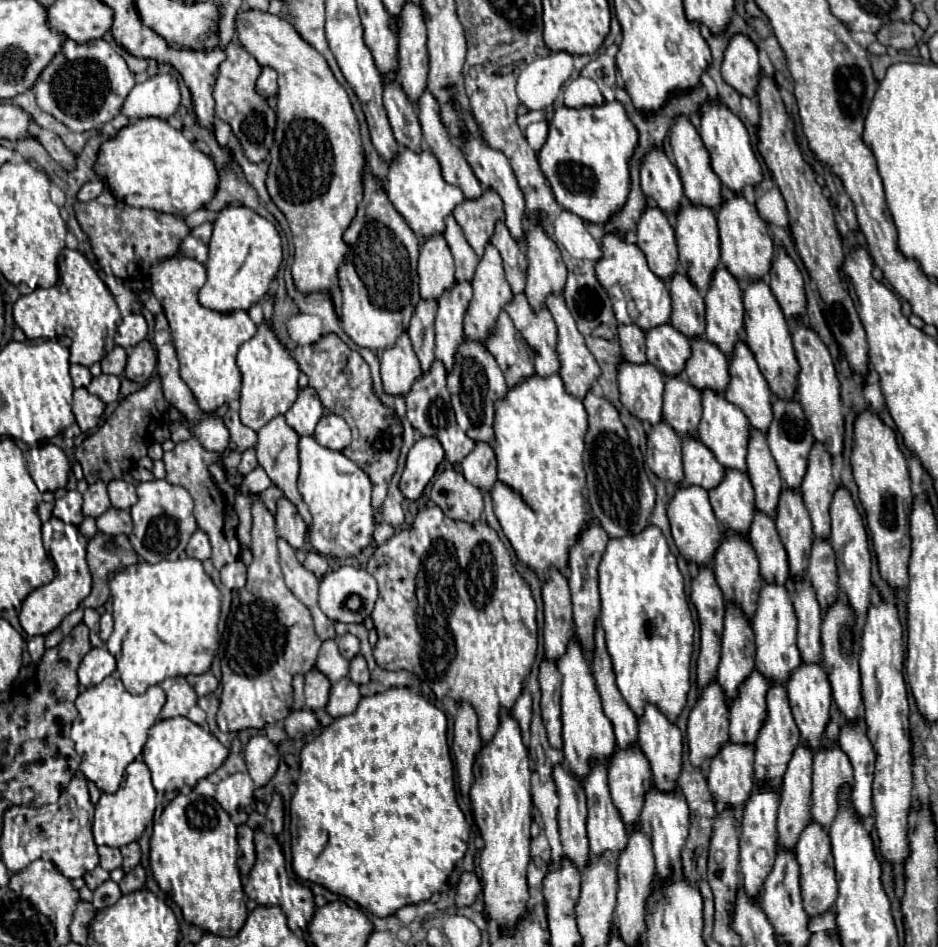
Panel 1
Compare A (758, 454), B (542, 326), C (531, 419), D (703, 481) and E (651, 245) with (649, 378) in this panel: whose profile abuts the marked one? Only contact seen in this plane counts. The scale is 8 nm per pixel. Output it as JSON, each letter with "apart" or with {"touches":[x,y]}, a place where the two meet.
{"A":"apart","B":"apart","C":"apart","D":"apart","E":"apart"}

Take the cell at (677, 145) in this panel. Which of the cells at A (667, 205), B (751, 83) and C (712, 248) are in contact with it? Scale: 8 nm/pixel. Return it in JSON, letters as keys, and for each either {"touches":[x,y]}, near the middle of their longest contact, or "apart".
{"A":{"touches":[678,174]},"B":"apart","C":{"touches":[699,205]}}

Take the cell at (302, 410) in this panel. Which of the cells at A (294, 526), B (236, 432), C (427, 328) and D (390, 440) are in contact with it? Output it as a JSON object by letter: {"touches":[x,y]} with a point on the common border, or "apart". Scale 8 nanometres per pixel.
{"A":"apart","B":"apart","C":"apart","D":{"touches":[317,396]}}

